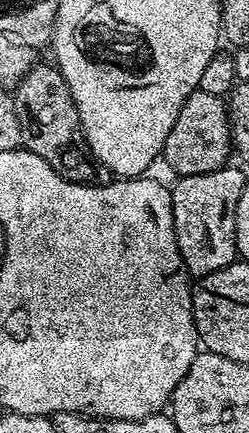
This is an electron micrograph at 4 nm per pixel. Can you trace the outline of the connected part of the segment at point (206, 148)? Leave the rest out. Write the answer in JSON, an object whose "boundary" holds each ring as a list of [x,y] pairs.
{"boundary":[[[196,89],[185,99],[181,107],[181,115],[177,115],[177,123],[173,123],[173,131],[169,131],[169,139],[163,144],[162,160],[167,160],[169,168],[179,177],[201,175],[209,171],[217,171],[228,164],[227,156],[232,156],[231,125],[227,121],[227,102],[217,95],[209,95],[209,91]]]}

